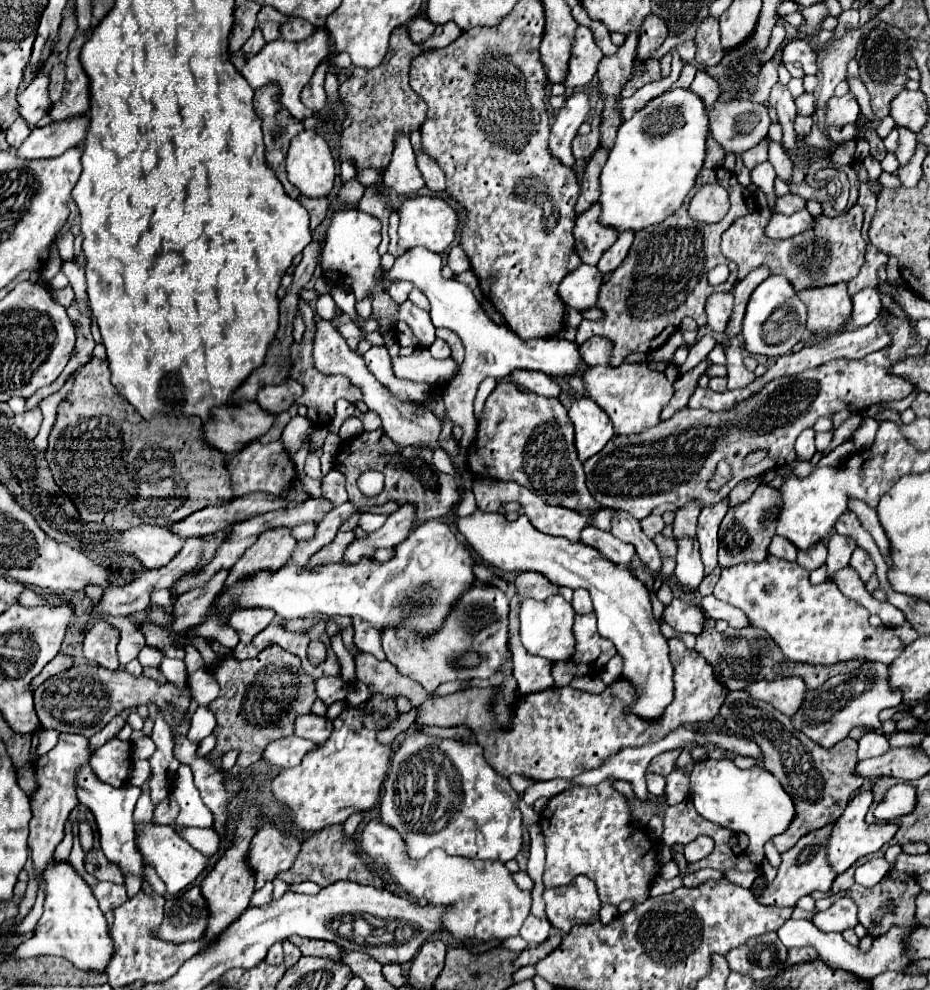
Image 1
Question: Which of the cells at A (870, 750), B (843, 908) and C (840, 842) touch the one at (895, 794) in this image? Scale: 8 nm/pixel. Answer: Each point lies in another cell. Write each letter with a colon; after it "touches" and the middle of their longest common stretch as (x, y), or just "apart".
A: apart
B: apart
C: touches (884, 822)

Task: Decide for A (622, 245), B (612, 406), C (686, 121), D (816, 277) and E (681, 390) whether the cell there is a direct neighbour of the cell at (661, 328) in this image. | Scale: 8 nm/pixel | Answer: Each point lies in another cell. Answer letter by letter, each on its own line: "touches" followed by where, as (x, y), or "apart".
A: touches (625, 256)
B: touches (615, 367)
C: touches (659, 222)
D: touches (720, 242)
E: apart

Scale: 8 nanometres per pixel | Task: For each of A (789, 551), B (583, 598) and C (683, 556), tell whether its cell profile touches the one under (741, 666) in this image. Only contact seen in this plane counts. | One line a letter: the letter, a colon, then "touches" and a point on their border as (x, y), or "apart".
A: apart
B: apart
C: apart

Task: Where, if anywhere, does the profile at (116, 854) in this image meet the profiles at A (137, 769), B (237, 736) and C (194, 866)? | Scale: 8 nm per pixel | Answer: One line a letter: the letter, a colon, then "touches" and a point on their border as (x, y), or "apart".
A: touches (135, 785)
B: apart
C: touches (136, 845)

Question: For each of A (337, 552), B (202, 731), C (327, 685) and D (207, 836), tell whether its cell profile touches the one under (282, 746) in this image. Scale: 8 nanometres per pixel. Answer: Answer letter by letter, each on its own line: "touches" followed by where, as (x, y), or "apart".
A: apart
B: apart
C: apart
D: apart

